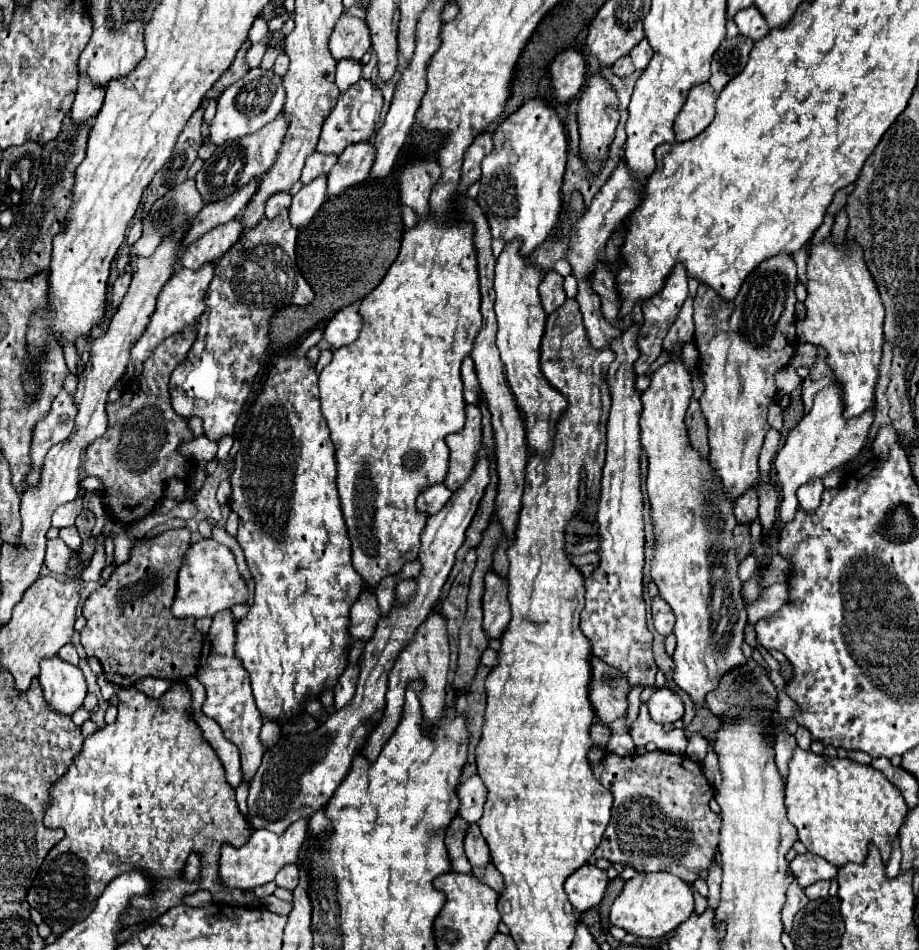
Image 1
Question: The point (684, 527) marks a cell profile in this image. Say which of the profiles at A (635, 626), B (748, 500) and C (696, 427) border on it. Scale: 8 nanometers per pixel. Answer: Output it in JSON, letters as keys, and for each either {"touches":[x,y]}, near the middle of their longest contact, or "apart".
{"A":{"touches":[638,422]},"B":{"touches":[734,514]},"C":{"touches":[687,432]}}

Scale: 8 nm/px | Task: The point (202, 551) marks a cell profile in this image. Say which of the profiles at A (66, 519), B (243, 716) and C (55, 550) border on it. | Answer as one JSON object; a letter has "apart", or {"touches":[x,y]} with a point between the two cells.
{"A":"apart","B":{"touches":[220,611]},"C":"apart"}

